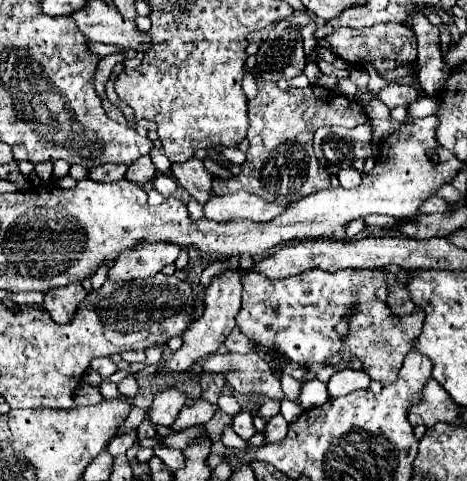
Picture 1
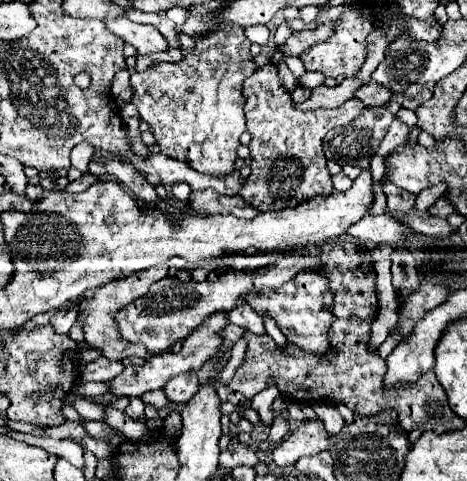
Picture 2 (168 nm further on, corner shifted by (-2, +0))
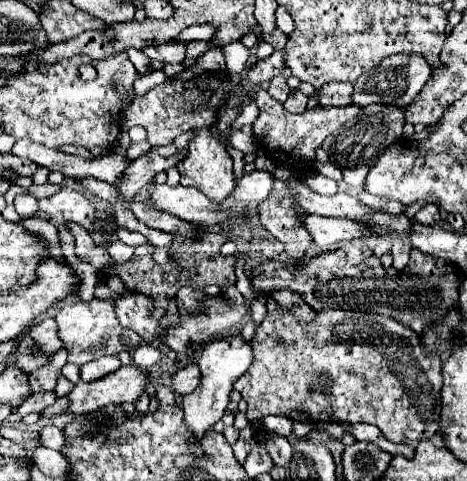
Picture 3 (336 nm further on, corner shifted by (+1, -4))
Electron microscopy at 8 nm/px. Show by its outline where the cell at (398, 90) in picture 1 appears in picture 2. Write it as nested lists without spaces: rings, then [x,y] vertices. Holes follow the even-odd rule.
[[[368,82],[356,92],[356,98],[360,98],[366,106],[382,106],[392,98],[392,94],[394,92],[390,88],[382,86],[378,82]]]

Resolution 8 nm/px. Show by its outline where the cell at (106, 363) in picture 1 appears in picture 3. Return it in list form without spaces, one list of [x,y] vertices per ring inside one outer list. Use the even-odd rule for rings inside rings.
[[[101,356],[99,360],[93,360],[93,362],[87,362],[81,366],[81,380],[93,382],[93,380],[99,380],[99,378],[115,372],[117,368],[121,368],[121,362],[117,356]]]

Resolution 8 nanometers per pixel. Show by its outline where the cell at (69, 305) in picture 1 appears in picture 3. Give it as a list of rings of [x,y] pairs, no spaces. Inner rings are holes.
[[[45,318],[41,324],[35,324],[35,328],[31,328],[29,332],[29,338],[33,340],[35,346],[41,346],[45,354],[53,354],[63,348],[63,342],[59,342],[59,336],[55,332],[53,318]]]

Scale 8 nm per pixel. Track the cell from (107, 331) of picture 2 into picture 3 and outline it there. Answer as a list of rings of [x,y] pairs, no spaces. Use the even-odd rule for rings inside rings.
[[[91,300],[91,302],[75,302],[63,306],[57,316],[57,328],[59,328],[59,340],[65,344],[67,350],[67,362],[83,366],[85,362],[91,362],[95,358],[107,356],[107,354],[119,354],[123,350],[133,352],[139,344],[139,336],[133,330],[123,330],[115,316],[115,306],[109,300]]]

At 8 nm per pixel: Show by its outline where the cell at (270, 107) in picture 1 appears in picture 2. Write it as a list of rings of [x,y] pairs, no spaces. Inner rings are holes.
[[[266,64],[258,68],[252,76],[244,80],[244,96],[246,96],[246,128],[252,134],[252,174],[244,180],[244,188],[240,196],[246,198],[260,212],[296,206],[302,200],[310,200],[316,194],[330,194],[332,180],[326,168],[326,158],[322,156],[322,138],[328,130],[336,126],[350,124],[356,116],[362,114],[364,104],[358,98],[348,100],[346,104],[330,110],[296,110],[290,102],[290,92],[278,78],[278,70],[274,64]],[[274,200],[290,200],[280,206]]]

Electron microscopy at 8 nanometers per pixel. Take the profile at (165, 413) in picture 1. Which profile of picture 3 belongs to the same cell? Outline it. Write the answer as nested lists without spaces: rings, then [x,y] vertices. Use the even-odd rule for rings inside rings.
[[[195,362],[177,370],[177,374],[173,376],[173,390],[179,396],[193,392],[199,384],[201,384],[201,372],[199,372],[199,366]]]

